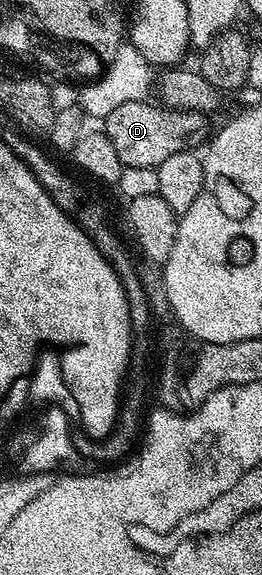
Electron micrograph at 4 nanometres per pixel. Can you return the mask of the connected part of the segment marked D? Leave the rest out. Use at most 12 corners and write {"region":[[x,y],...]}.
{"region":[[146,99],[103,118],[124,168],[200,149],[206,113]]}

